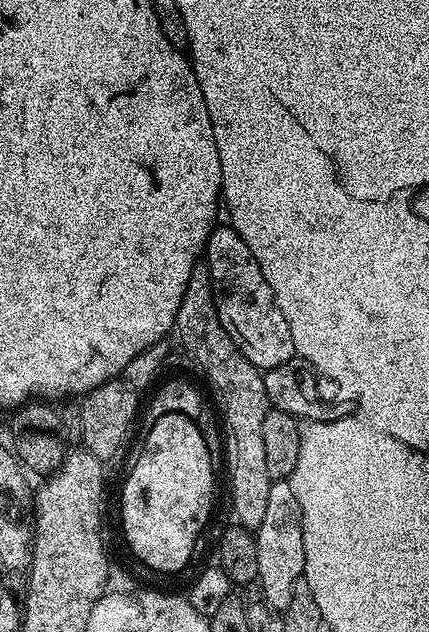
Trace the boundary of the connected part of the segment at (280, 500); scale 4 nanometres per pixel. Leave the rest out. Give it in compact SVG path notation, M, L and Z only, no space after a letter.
M275 479L270 485L268 510L264 522L256 529L257 583L262 584L261 599L271 610L283 610L292 599L293 587L304 576L304 534L300 502L292 490L289 479Z

